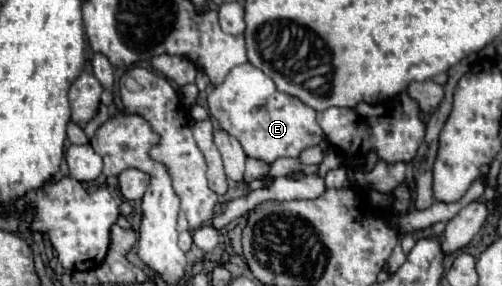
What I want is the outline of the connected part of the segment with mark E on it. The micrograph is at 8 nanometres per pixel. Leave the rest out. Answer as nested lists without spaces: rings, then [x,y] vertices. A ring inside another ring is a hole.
[[[252,64],[232,68],[226,80],[208,94],[208,108],[218,126],[240,140],[246,156],[266,160],[268,164],[278,158],[298,158],[302,150],[324,140],[324,132],[316,122],[316,112],[298,98],[280,94],[274,88],[274,82],[260,74]],[[256,106],[262,108],[254,110]]]

